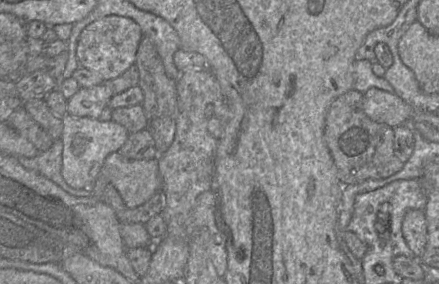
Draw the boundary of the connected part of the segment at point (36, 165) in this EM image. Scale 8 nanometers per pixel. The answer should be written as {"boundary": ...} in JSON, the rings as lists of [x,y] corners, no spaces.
{"boundary":[[[59,139],[54,141],[48,150],[39,152],[39,154],[33,158],[19,156],[17,159],[24,168],[42,174],[68,194],[76,197],[92,197],[93,195],[90,188],[73,189],[65,182],[61,174],[62,149],[63,143],[62,140]]]}

